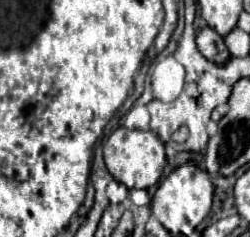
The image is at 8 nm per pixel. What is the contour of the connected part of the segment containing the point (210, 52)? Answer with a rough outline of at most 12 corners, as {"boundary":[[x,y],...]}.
{"boundary":[[209,27],[197,33],[203,57],[217,65],[231,59],[223,37]]}

